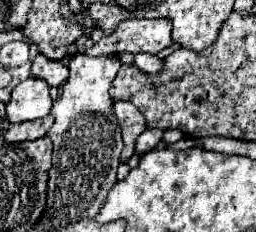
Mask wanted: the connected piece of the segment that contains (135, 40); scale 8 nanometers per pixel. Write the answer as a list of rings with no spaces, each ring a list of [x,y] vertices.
[[[166,18],[126,20],[120,22],[118,30],[114,30],[110,36],[104,36],[92,48],[88,48],[86,54],[90,56],[102,56],[114,52],[160,54],[164,48],[172,46],[170,32],[172,24]]]

